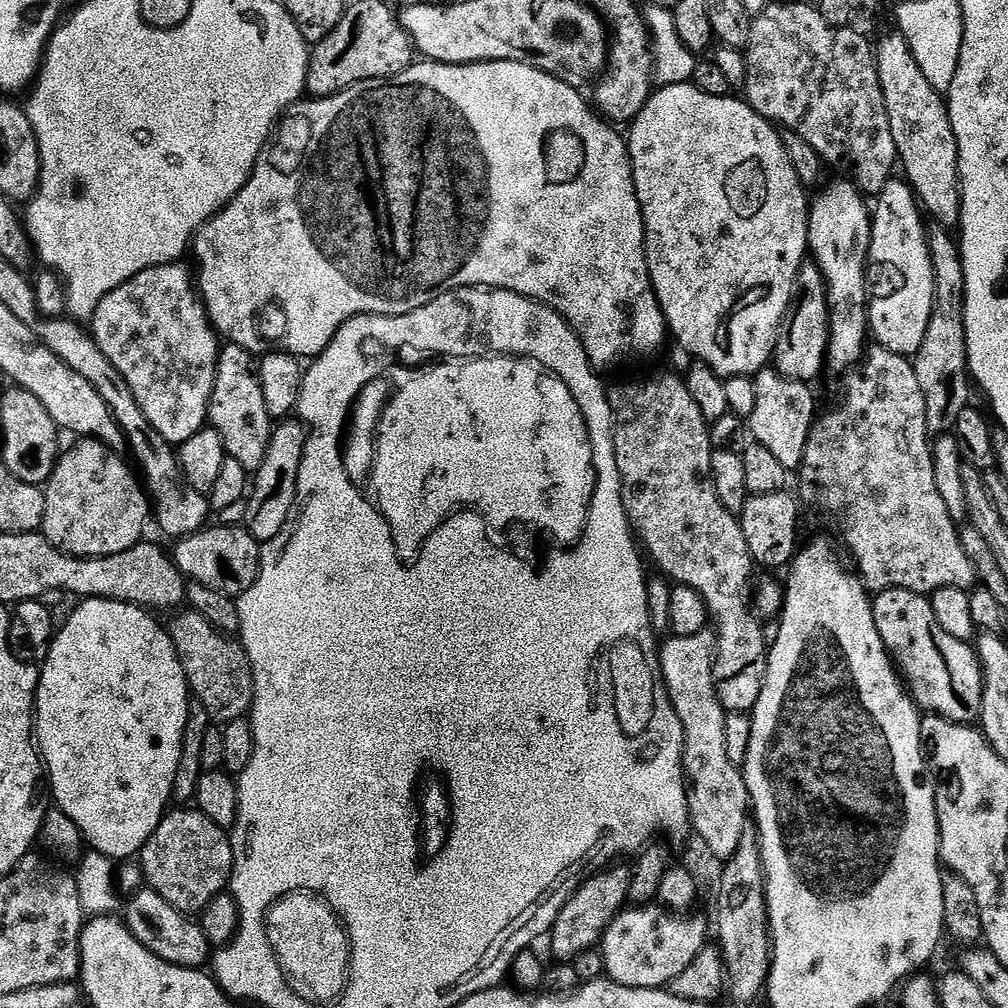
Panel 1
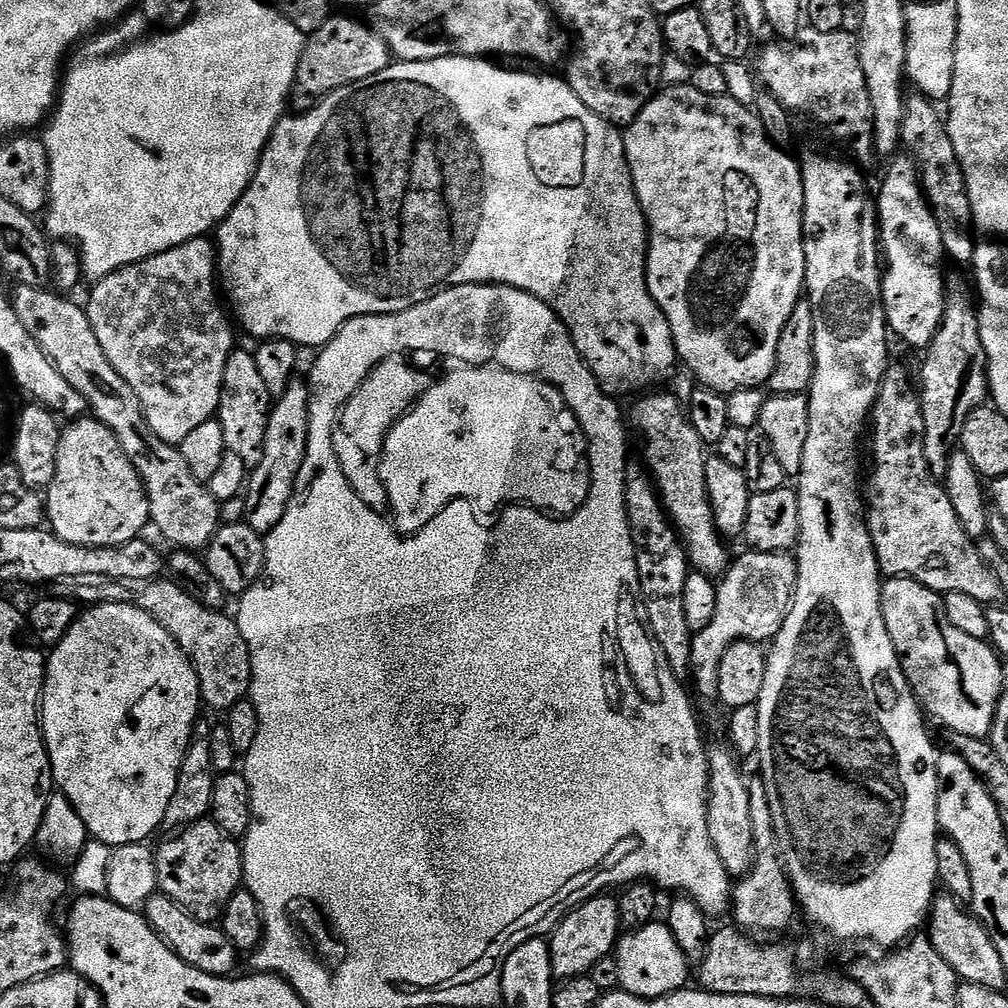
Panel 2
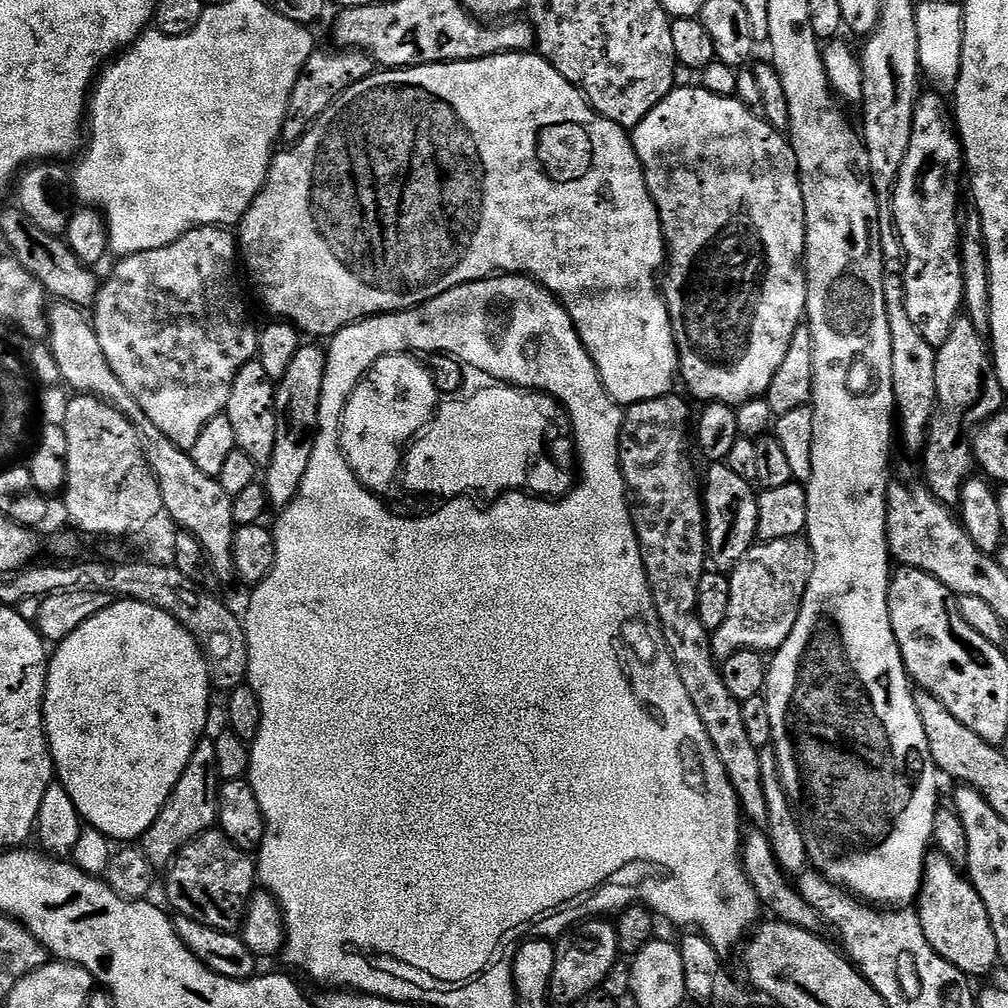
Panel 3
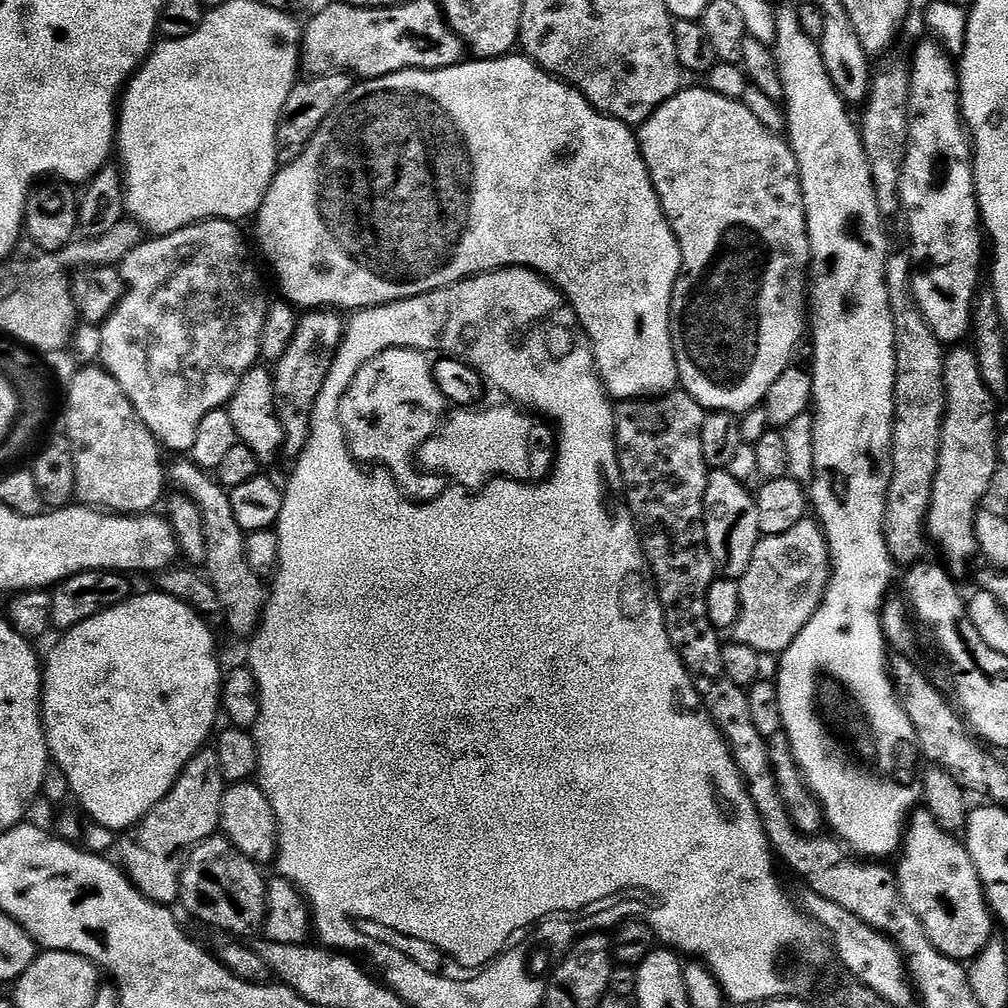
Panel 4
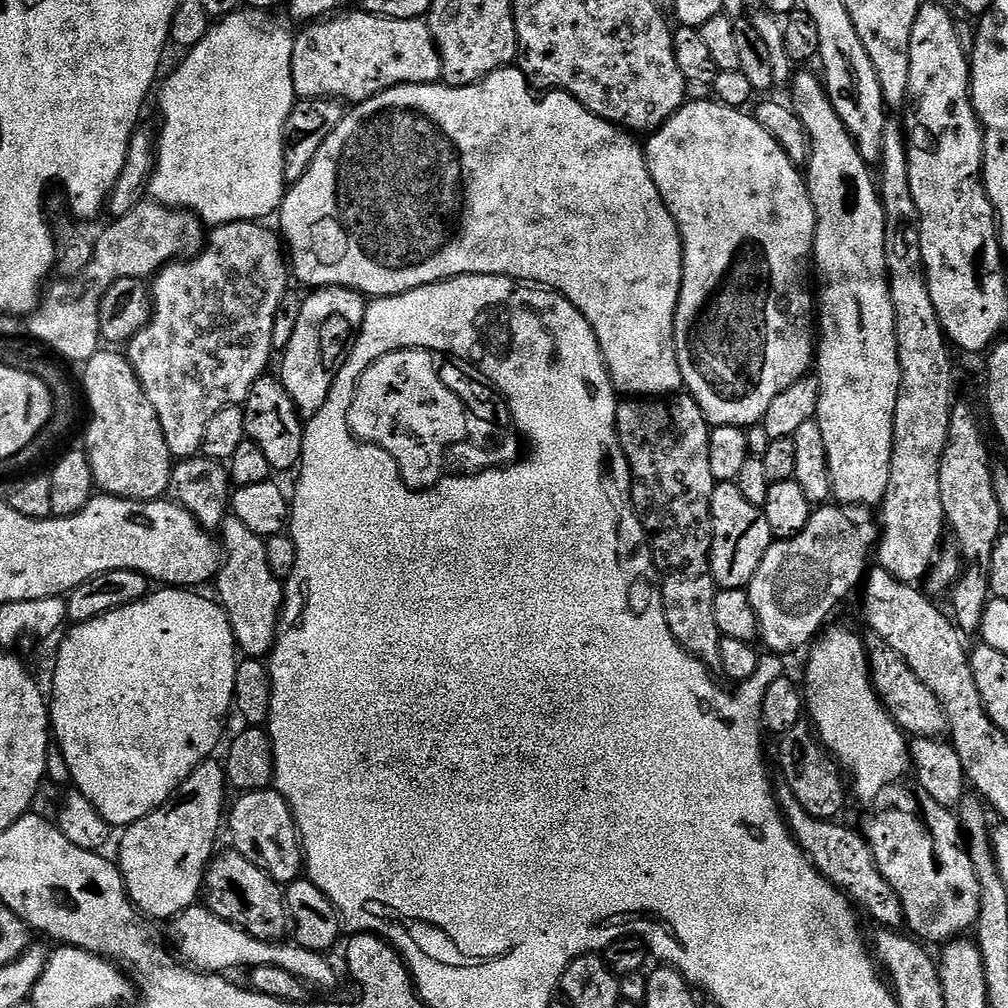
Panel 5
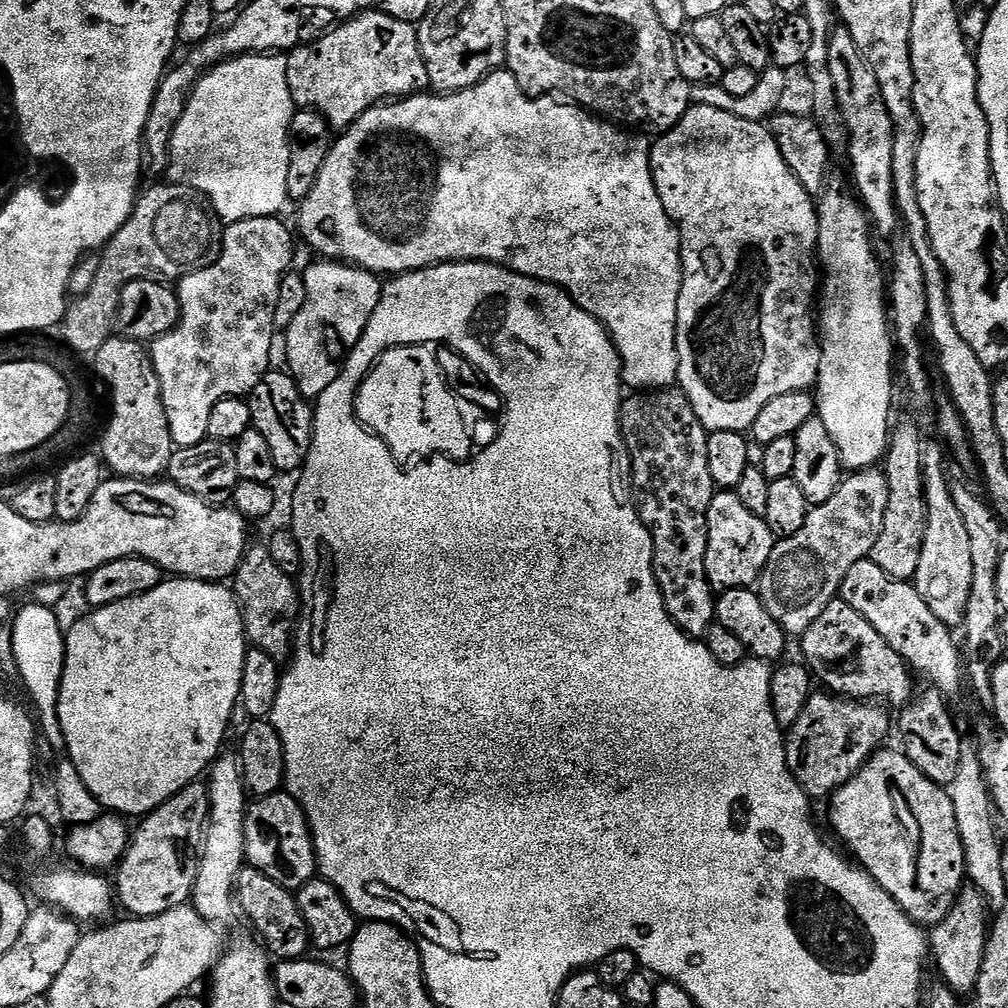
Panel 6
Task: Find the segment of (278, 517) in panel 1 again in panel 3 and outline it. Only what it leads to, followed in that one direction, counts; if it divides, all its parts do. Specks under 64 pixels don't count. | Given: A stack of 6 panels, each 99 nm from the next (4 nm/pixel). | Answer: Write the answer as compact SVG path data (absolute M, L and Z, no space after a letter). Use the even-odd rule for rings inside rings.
M302 346L298 354L294 354L294 362L290 362L290 370L276 384L276 433L274 434L274 454L266 466L264 488L261 483L251 484L233 497L232 513L237 527L259 523L264 517L268 500L283 510L292 503L298 494L302 482L306 478L306 466L310 466L310 450L312 439L316 436L318 422L318 406L322 398L322 378L326 370L328 357L325 349Z

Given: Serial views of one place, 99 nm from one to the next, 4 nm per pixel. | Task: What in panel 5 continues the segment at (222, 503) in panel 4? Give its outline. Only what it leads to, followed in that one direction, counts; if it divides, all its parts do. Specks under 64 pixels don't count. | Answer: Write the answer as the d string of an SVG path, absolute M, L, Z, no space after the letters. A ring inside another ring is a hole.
M233 514L225 515L218 529L218 544L226 553L216 573L214 587L218 603L228 615L237 649L248 658L264 658L276 644L276 627L280 625L280 609L284 606L284 584L266 562L264 540L246 528Z

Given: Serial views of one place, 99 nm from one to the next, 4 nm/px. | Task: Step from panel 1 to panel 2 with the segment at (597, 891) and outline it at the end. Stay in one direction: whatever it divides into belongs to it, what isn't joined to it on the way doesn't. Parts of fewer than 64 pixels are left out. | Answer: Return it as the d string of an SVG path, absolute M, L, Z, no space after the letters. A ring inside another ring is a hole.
M591 896L587 897L589 900L585 904L577 903L550 933L550 966L557 981L565 982L589 975L592 968L602 962L602 958L613 955L622 935L617 897Z

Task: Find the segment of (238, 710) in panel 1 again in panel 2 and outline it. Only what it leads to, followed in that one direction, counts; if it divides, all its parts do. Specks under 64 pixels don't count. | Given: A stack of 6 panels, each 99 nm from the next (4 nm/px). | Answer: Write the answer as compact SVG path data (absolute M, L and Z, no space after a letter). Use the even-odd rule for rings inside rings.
M102 574L83 576L73 580L61 580L50 588L53 597L71 600L80 606L97 604L133 604L138 610L146 610L178 642L178 646L192 663L194 674L200 683L200 698L205 705L217 708L220 714L245 699L252 691L252 667L246 638L231 615L202 606L185 588L176 585L171 578L155 580L119 580Z

